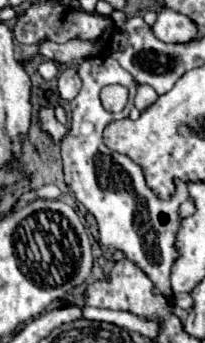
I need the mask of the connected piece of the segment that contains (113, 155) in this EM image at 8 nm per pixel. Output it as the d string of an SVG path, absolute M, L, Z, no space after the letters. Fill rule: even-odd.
M93 56L85 58L77 68L83 88L69 102L71 104L71 130L61 140L61 158L67 186L75 192L77 202L81 202L97 220L99 226L99 242L109 250L123 250L125 258L135 262L155 284L155 290L171 296L169 272L171 264L177 256L175 248L175 232L179 228L179 204L189 198L187 184L183 180L175 180L177 188L169 200L161 200L155 192L145 184L145 172L141 166L129 156L121 156L119 152L109 150L103 144L103 130L113 120L127 118L135 92L139 88L137 80L125 72L117 60L111 56ZM107 84L123 84L129 88L129 104L121 114L107 112L99 102L99 92Z

